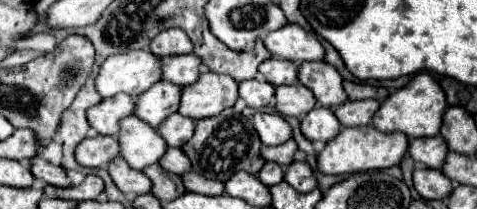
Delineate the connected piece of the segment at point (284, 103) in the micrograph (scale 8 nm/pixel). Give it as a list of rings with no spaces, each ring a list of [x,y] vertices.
[[[281,85],[275,87],[277,97],[277,113],[283,117],[299,117],[309,113],[315,107],[313,93],[307,87],[297,85]]]

